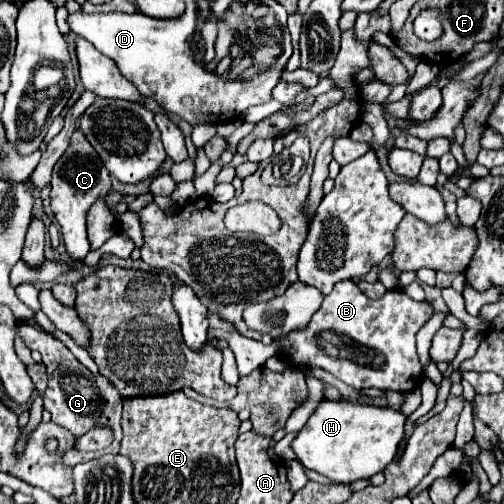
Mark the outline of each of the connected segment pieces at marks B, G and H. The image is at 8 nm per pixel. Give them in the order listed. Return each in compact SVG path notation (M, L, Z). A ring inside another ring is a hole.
M354 280L338 282L304 330L274 340L288 366L320 366L338 380L362 388L412 392L422 382L416 332L434 314L428 302L416 302L402 290L388 290L380 300L368 298Z
M20 326L18 328L20 338L24 340L24 344L30 350L38 350L42 354L44 364L48 366L48 378L50 384L44 392L44 408L52 414L52 422L64 426L66 430L70 430L76 438L80 438L82 434L86 434L90 428L100 428L106 426L114 432L114 442L101 451L68 450L62 456L62 463L65 466L76 466L80 462L88 462L92 458L100 458L104 454L116 454L120 448L120 440L122 440L122 428L120 428L120 416L122 416L122 396L118 394L118 390L112 386L112 382L108 382L108 378L104 378L102 374L92 374L88 368L84 368L76 356L54 336L44 334L32 326Z
M324 400L300 430L292 448L306 468L320 472L334 482L352 484L356 480L372 478L396 458L398 446L404 440L404 424L406 416L392 408Z

